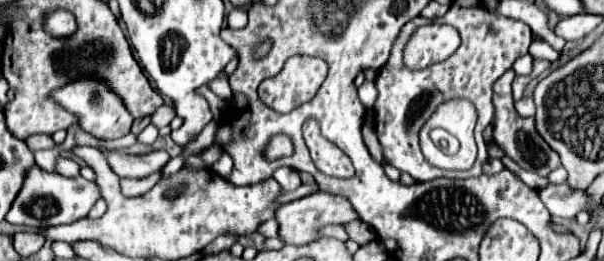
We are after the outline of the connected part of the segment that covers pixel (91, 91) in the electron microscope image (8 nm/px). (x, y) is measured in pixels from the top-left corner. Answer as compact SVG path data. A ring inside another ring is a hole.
M78 80L78 84L68 84L66 88L58 88L58 92L54 92L54 98L60 100L60 104L66 110L74 112L80 118L78 124L82 130L86 130L96 138L114 140L130 132L132 116L126 114L126 108L122 108L122 100L118 100L118 96L114 96L112 92L106 92L102 84L94 84L94 80L88 80L88 82Z

